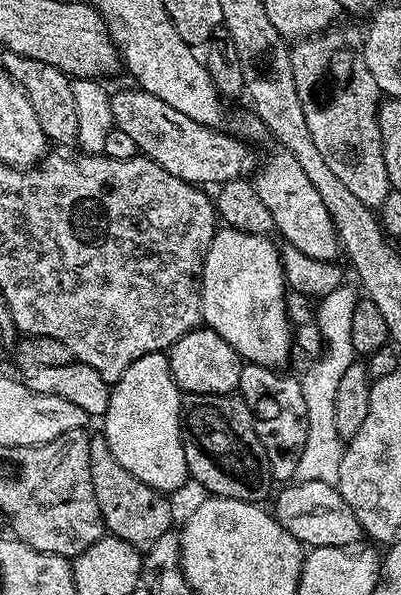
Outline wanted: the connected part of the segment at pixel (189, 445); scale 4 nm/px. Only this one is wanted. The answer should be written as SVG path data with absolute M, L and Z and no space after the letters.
M183 394L182 444L190 479L198 482L206 493L220 499L257 504L271 498L268 453L264 453L264 445L256 437L254 418L241 395Z

